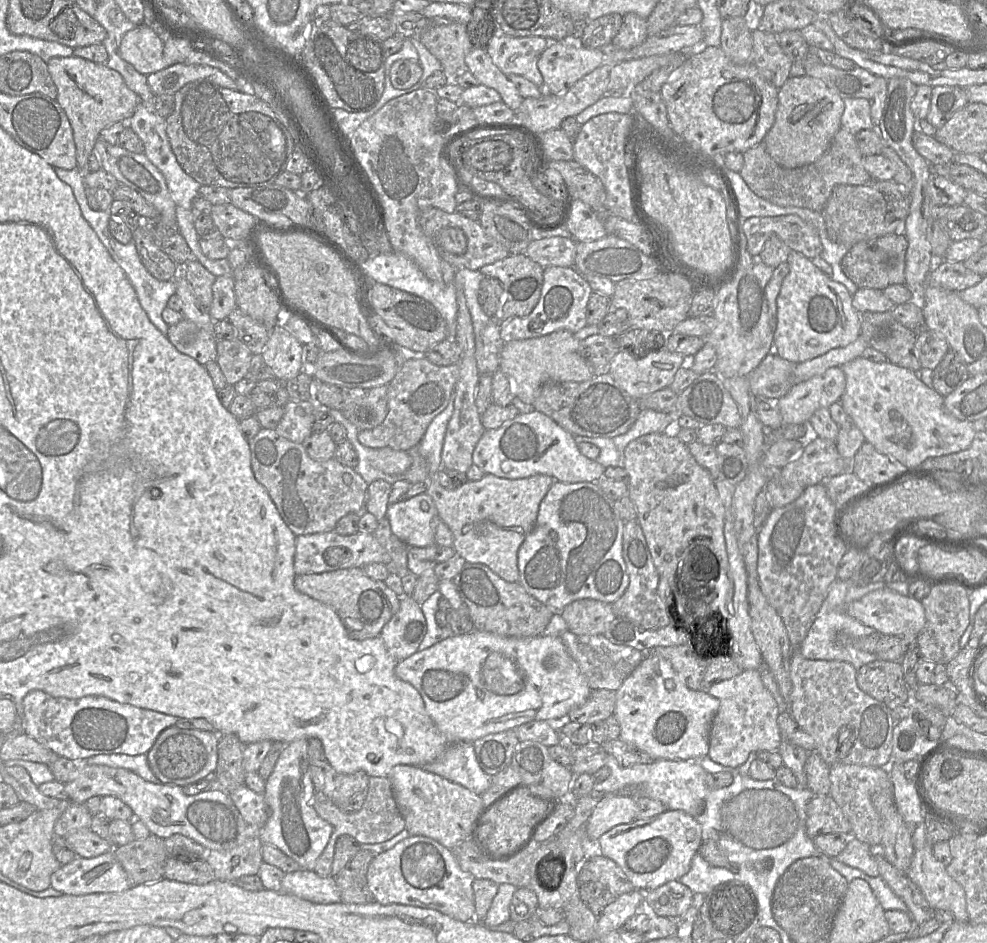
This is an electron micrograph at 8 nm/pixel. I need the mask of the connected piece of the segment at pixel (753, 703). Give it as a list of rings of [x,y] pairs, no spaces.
[[[743,670],[739,675],[713,684],[708,693],[720,701],[709,734],[708,756],[723,766],[737,768],[753,751],[776,751],[782,737],[777,718],[779,708],[765,687],[761,670]]]

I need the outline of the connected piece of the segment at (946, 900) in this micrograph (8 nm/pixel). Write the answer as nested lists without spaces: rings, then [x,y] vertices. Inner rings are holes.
[[[930,841],[922,848],[914,849],[911,865],[907,870],[907,876],[918,886],[932,909],[943,909],[951,912],[955,920],[968,921],[966,895],[963,887],[955,881],[946,871],[946,866],[938,861],[932,852]]]

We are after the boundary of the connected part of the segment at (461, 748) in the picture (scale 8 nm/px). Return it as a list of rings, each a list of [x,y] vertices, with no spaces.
[[[451,743],[438,759],[423,765],[422,769],[480,796],[492,785],[492,776],[479,766],[472,743]]]

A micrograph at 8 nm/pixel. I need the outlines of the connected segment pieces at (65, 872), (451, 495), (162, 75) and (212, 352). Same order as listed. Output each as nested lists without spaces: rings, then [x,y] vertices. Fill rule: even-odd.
[[[113,850],[93,858],[76,857],[51,875],[50,887],[69,895],[122,892],[132,884]]]
[[[434,474],[427,480],[425,493],[432,497],[438,516],[452,532],[457,556],[468,563],[486,565],[507,582],[517,582],[518,550],[533,530],[540,503],[554,482],[554,478],[544,474],[518,479],[485,474],[478,481],[445,489],[439,485]]]
[[[177,63],[147,76],[148,86],[154,96],[174,95],[183,86],[194,81],[208,81],[223,88],[239,89],[237,82],[221,70],[202,64]]]
[[[183,318],[177,324],[169,326],[166,336],[180,353],[192,357],[201,365],[216,361],[217,339],[212,332],[194,322]]]

